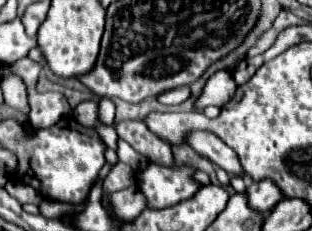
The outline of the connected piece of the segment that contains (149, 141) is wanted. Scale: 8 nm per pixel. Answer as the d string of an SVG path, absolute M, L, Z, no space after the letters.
M127 120L127 122L119 122L115 128L117 128L119 138L127 140L147 160L163 164L163 166L171 166L173 164L173 154L169 150L169 144L165 144L159 136L155 136L147 128L145 122Z

